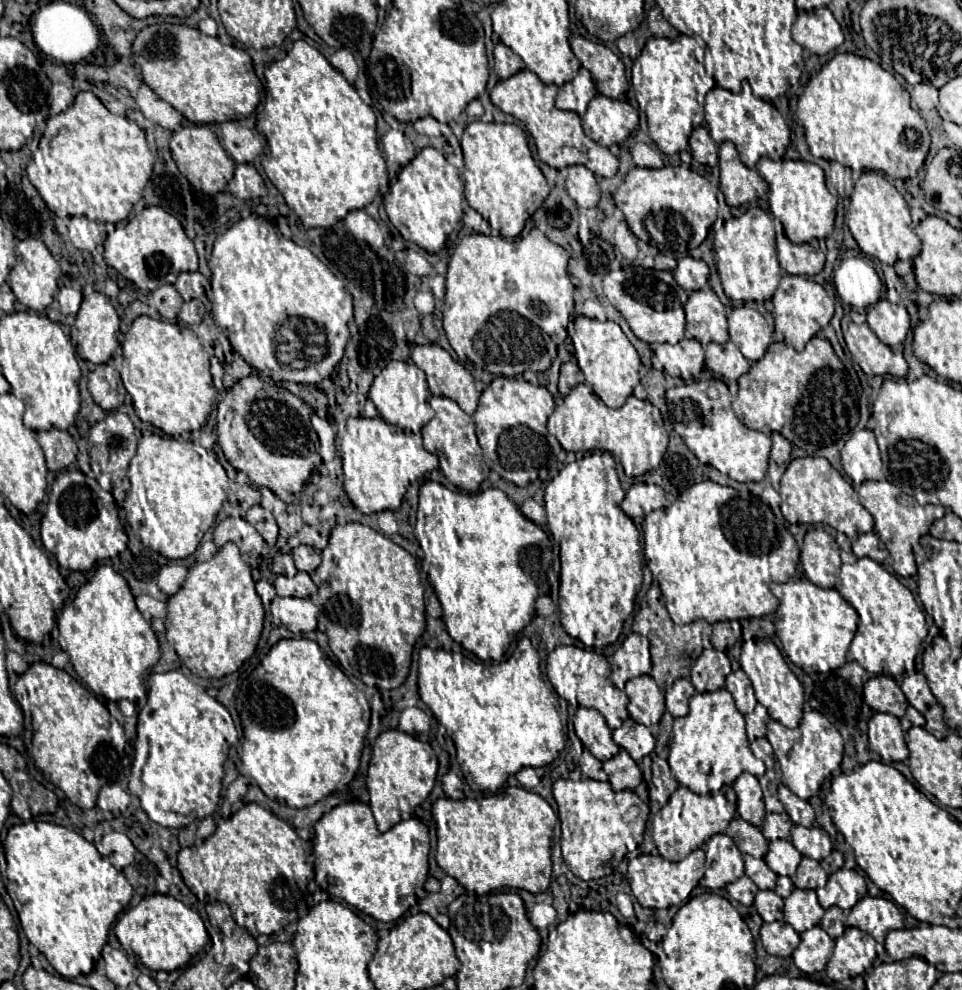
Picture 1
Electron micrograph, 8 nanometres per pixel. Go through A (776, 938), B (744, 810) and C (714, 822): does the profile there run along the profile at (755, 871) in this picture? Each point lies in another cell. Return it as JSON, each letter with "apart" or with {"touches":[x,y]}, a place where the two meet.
{"A":"apart","B":"apart","C":"apart"}

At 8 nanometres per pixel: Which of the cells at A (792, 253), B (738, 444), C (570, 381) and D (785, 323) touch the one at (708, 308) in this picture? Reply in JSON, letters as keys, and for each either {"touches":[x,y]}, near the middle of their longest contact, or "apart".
{"A":"apart","B":"apart","C":"apart","D":"apart"}

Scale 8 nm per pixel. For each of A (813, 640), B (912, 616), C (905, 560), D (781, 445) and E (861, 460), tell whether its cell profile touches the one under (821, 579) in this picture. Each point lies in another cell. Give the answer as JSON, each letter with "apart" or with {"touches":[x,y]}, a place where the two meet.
{"A":{"touches":[815,583]},"B":{"touches":[838,575]},"C":"apart","D":"apart","E":"apart"}

